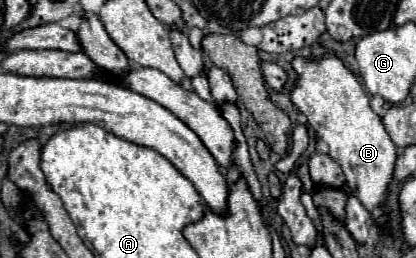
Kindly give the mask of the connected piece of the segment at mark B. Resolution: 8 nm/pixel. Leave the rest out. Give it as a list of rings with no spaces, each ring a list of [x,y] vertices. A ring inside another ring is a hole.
[[[295,56],[291,68],[297,74],[289,92],[291,102],[307,116],[307,122],[317,136],[327,142],[329,156],[343,168],[351,192],[367,210],[373,210],[385,200],[393,164],[397,160],[397,148],[385,132],[381,118],[371,110],[369,94],[365,92],[361,80],[337,56]]]

